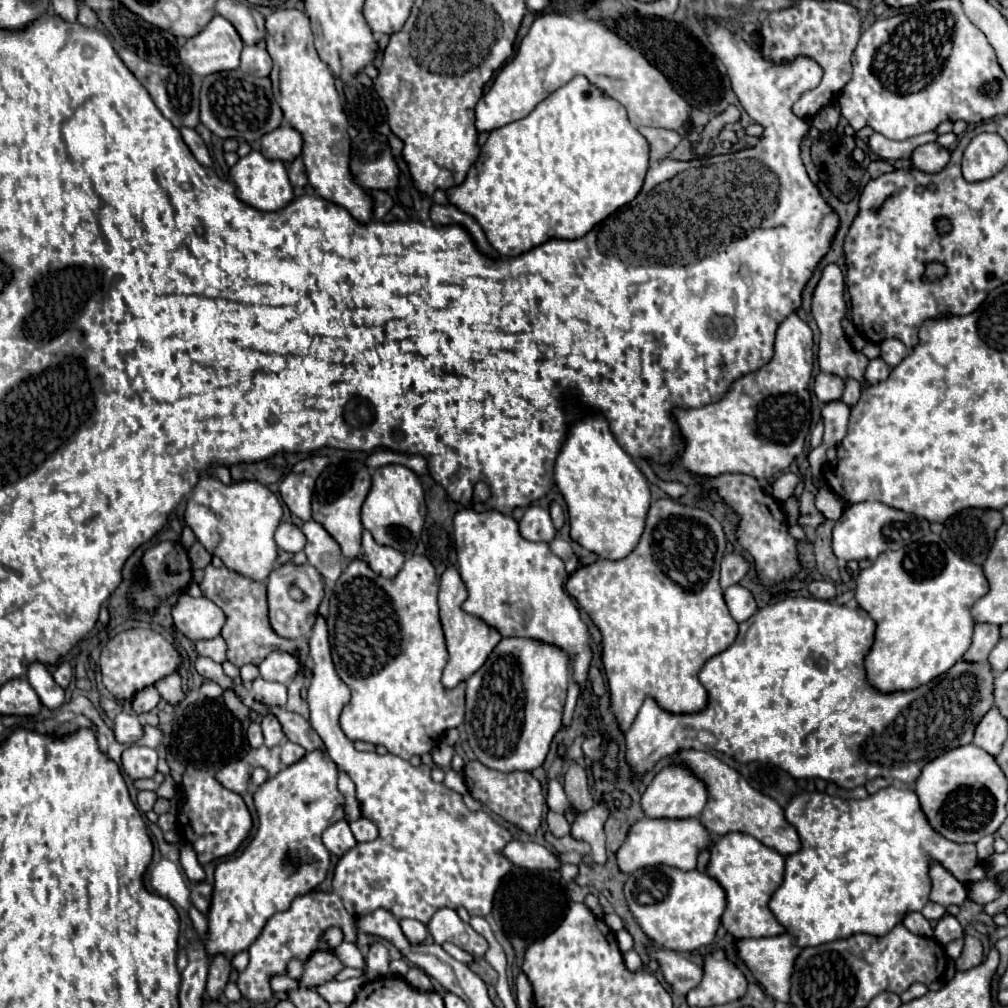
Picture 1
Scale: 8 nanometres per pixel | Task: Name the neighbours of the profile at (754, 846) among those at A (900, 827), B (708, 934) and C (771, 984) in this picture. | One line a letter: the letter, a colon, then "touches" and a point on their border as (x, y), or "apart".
A: touches (771, 898)
B: touches (723, 889)
C: touches (762, 937)

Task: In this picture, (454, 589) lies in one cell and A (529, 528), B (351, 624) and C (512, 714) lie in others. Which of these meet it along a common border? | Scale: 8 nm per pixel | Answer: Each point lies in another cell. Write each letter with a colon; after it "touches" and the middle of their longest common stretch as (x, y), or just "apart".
A: apart
B: touches (445, 641)
C: touches (485, 660)

